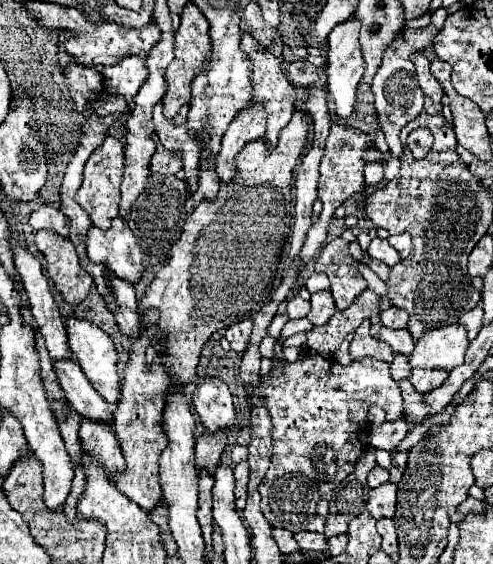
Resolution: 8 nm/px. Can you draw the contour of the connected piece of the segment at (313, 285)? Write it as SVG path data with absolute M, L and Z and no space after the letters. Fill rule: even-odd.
M312 272L310 276L308 276L308 280L306 280L306 290L310 292L310 294L314 294L314 292L318 292L318 290L330 290L330 280L324 276L324 274L318 274L318 272Z

